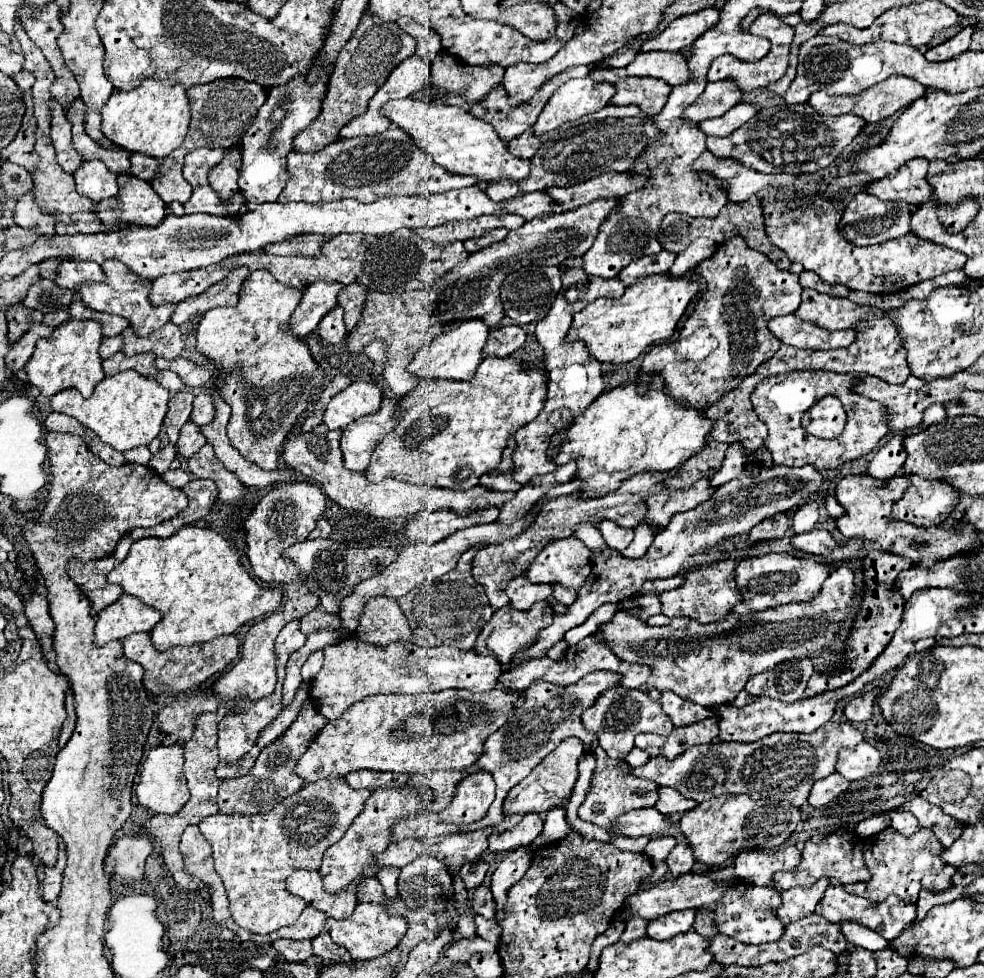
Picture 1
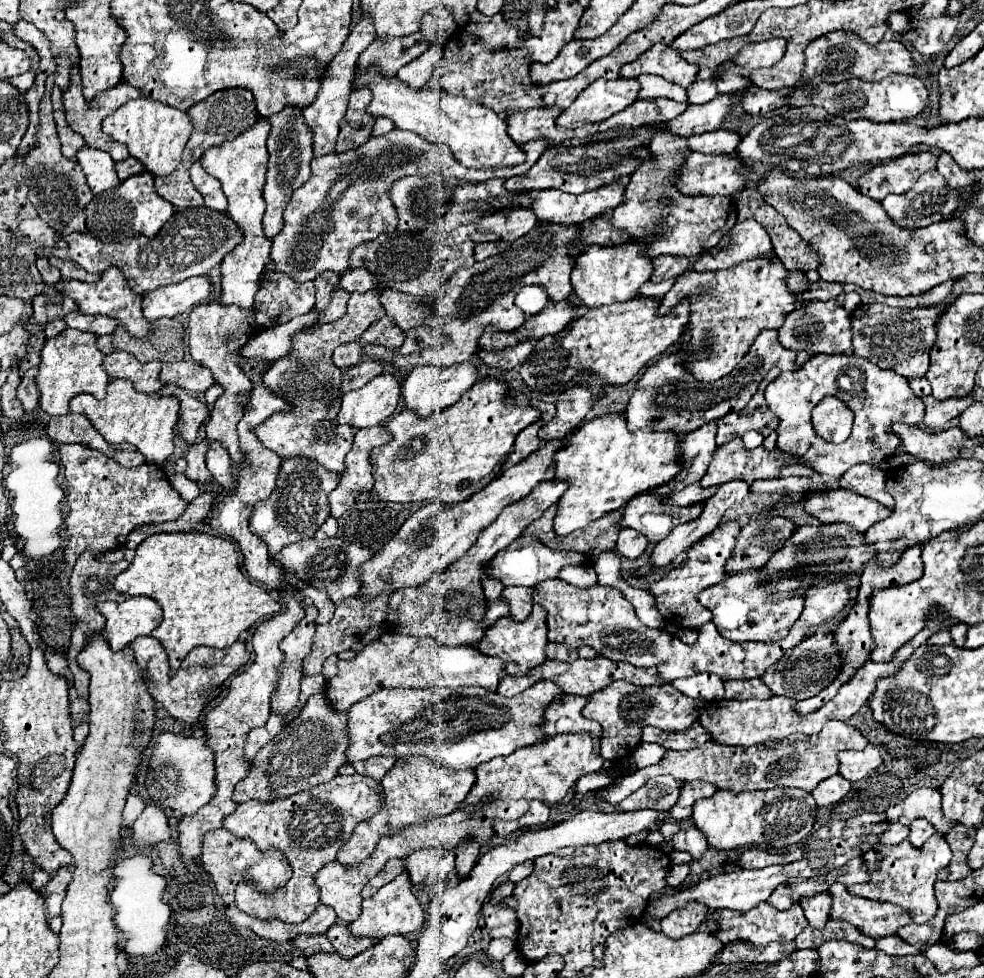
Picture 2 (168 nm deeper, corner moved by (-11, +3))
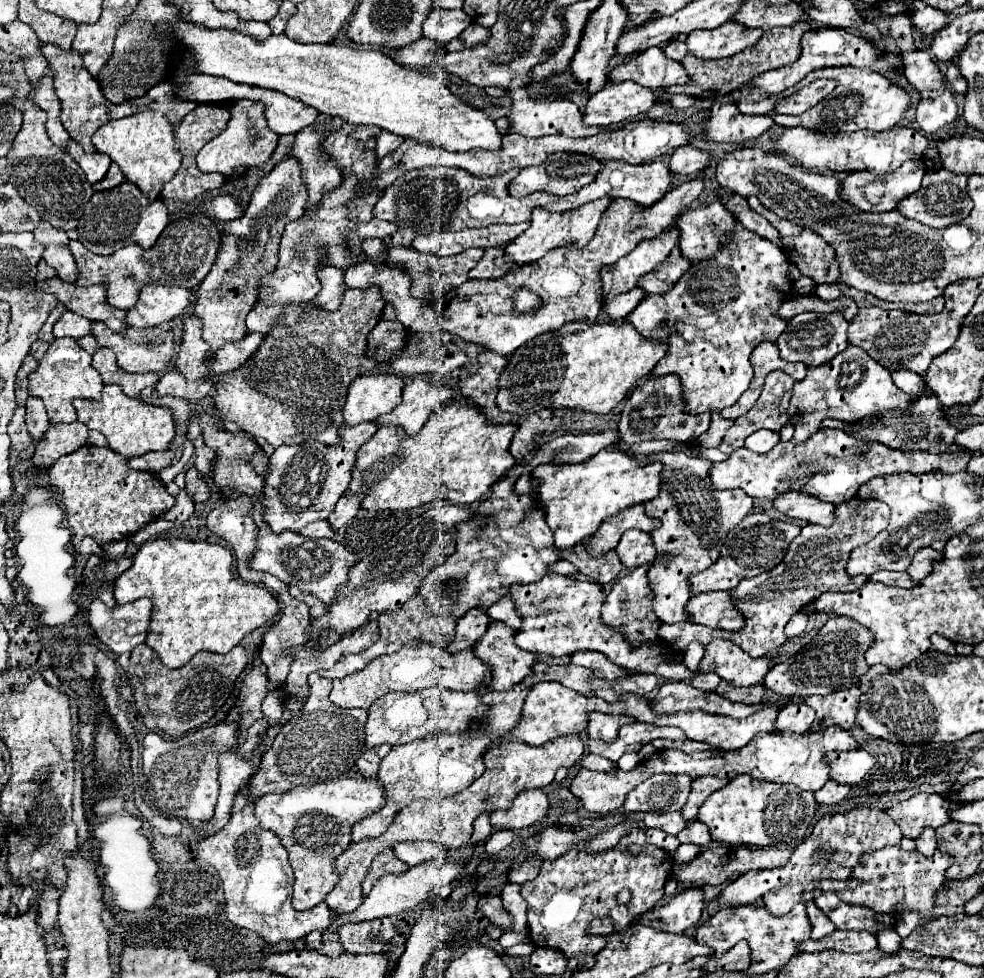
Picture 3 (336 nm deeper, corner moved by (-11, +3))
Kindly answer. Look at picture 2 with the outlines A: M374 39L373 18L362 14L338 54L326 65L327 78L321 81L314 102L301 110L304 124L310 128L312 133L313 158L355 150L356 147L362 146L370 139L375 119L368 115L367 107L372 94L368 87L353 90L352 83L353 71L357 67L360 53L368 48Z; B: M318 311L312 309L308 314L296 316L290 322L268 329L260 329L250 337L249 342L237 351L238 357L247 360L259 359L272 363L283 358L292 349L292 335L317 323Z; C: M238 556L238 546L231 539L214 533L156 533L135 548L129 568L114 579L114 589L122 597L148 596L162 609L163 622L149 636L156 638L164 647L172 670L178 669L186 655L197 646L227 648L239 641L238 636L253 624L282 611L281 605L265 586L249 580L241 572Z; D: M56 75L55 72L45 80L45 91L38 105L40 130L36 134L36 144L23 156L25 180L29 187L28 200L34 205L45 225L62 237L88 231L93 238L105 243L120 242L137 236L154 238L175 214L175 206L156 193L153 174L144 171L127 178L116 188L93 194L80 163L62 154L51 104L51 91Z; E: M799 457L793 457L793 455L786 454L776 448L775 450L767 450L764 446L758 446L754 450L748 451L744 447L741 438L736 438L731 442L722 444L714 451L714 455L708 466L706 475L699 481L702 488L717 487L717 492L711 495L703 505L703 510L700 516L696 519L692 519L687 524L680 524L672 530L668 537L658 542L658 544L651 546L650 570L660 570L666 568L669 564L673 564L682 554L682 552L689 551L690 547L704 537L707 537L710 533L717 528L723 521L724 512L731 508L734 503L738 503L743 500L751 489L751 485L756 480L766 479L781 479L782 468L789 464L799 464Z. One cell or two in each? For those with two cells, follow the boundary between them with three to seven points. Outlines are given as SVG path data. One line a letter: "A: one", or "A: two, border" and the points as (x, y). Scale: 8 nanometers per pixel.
A: two, border (353, 90), (347, 101), (345, 112), (339, 120), (334, 147), (335, 152)
B: one
C: one
D: two, border (95, 194), (82, 209), (87, 230)
E: two, border (748, 485), (743, 480), (733, 478), (721, 483), (717, 487)

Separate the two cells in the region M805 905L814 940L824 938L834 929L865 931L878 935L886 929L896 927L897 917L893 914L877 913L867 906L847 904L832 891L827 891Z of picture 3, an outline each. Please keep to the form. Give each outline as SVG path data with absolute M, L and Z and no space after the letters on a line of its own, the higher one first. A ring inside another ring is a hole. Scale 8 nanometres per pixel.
M832 891L815 898L814 902L838 930L865 931L878 935L896 927L897 917L893 914L877 913L867 906L847 904Z
M810 900L810 902L805 903L805 905L807 916L812 926L812 939L824 938L824 936L827 936L827 934L830 934L836 929L832 921L828 919L828 916L825 916L824 913L820 911L820 908L816 906L814 900Z

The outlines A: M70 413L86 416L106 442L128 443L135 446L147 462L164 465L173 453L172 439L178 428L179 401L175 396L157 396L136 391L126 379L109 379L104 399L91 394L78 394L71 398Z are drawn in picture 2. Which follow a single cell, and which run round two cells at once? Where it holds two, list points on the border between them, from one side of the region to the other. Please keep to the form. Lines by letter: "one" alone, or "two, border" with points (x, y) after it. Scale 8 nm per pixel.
A: one

